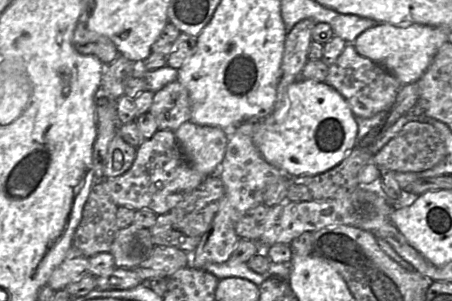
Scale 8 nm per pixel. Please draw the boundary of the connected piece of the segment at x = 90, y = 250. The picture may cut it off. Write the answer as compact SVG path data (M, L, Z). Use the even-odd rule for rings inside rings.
M102 183L94 184L74 232L72 246L87 257L110 252L119 230L117 209L118 206L110 199Z

